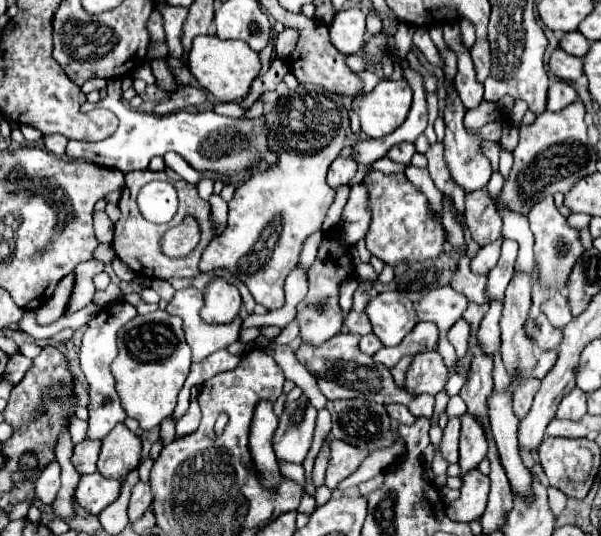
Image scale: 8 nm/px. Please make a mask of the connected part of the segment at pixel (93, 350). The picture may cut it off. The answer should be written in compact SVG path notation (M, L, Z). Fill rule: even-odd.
M114 302L110 306L104 306L98 316L94 320L88 322L88 328L82 336L82 346L80 346L80 364L82 364L82 372L86 374L88 380L88 396L90 396L90 404L88 404L88 430L86 430L86 440L102 440L114 426L118 420L126 418L126 410L122 408L122 400L114 388L114 378L110 374L110 362L116 358L118 348L116 348L116 332L120 330L120 326L136 316L136 308L128 302Z

